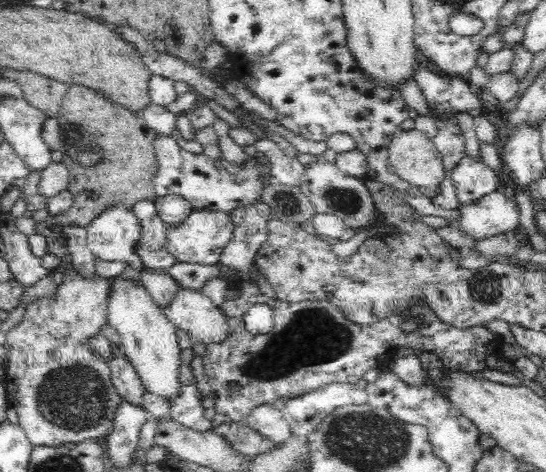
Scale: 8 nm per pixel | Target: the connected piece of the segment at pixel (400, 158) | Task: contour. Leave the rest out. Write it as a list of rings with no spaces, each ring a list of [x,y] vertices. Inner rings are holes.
[[[398,131],[393,135],[393,140],[388,146],[389,165],[394,172],[411,185],[421,188],[425,196],[433,199],[439,191],[441,182],[447,177],[442,164],[441,153],[437,152],[433,141],[421,131]]]

